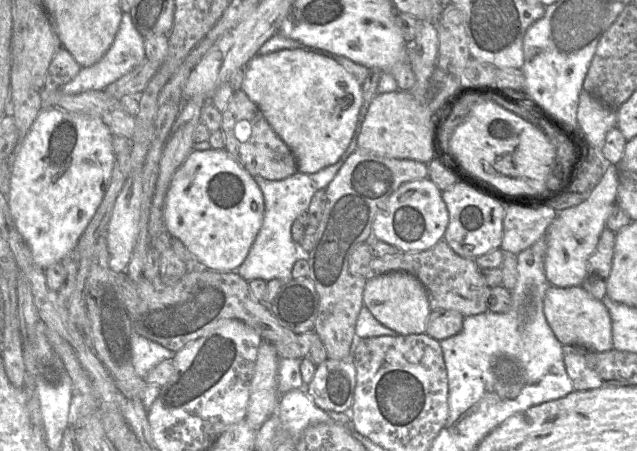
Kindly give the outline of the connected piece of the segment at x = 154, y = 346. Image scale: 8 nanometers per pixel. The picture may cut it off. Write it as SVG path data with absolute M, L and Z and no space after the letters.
M133 332L130 340L132 365L135 373L145 378L150 370L163 360L174 357L175 352L161 344Z

